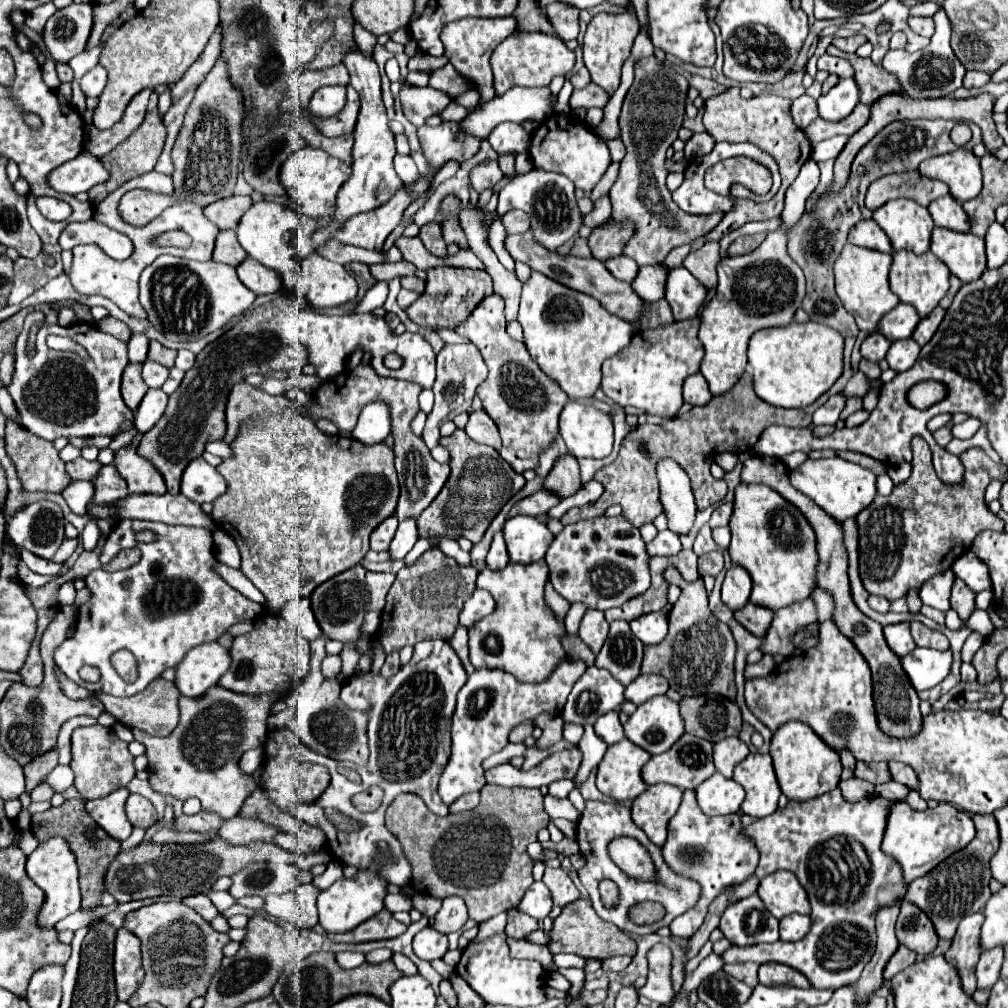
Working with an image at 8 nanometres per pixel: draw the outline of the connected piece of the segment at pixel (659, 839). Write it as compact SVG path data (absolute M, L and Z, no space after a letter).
M672 784L648 786L632 802L632 820L638 828L646 832L650 842L662 846L666 842L666 828L670 816L678 810L682 800L682 790Z

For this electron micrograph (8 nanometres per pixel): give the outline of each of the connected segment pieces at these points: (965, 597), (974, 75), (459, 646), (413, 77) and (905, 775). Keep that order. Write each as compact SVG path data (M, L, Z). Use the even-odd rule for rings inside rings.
M956 578L954 588L952 588L952 596L950 596L950 604L952 604L952 608L958 612L958 616L962 620L968 620L970 614L976 610L974 598L976 598L976 592L970 590L966 586L966 582L962 582L960 578Z
M968 72L964 78L964 88L982 88L990 82L990 74L986 72Z
M458 626L458 630L454 632L450 644L452 644L454 652L458 654L458 658L460 658L462 666L464 666L464 670L466 670L468 674L472 674L476 668L474 668L474 666L470 664L470 660L468 660L468 632L464 630L464 626Z
M410 71L406 77L408 84L412 86L425 87L428 85L430 73L422 71Z
M890 762L890 774L896 782L902 782L906 784L908 788L912 790L918 790L918 776L916 772L908 766L908 764L902 764L902 762Z

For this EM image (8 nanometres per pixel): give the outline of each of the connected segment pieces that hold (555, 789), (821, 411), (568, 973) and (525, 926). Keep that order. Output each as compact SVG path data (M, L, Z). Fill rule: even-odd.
M558 780L558 782L552 782L552 784L550 784L550 796L566 798L572 788L574 788L574 782L572 782L572 780Z
M844 394L830 396L828 402L814 412L814 426L820 426L820 424L836 424L838 418L840 418L840 412L844 408L844 402L846 402Z
M558 968L558 972L566 977L571 983L569 990L572 999L577 997L578 991L580 991L584 984L585 972L582 969L575 968Z
M516 908L508 910L508 926L506 926L506 934L510 938L516 940L524 940L530 932L538 930L538 922L530 916L522 916L522 912L518 912Z

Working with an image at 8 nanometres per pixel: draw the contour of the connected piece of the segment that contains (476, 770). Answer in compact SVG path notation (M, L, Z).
M566 658L554 670L550 680L544 680L542 684L518 684L504 672L476 670L458 692L458 704L452 718L452 756L438 786L442 802L450 806L456 798L468 792L478 792L486 784L482 762L508 744L510 730L524 720L534 720L542 712L560 716L572 686L584 672L586 664L578 658Z

